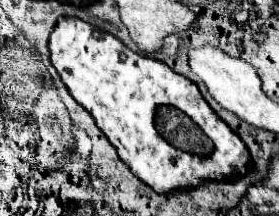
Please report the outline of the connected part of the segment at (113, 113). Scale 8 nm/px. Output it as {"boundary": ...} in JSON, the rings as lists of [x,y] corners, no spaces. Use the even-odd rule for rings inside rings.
{"boundary":[[[77,17],[57,19],[49,35],[49,51],[51,63],[61,75],[71,97],[91,113],[97,127],[117,149],[117,155],[133,171],[133,175],[155,191],[163,193],[197,187],[205,179],[225,179],[247,171],[249,153],[243,141],[211,111],[197,85],[171,71],[165,63],[131,51],[111,33],[101,31]]]}

